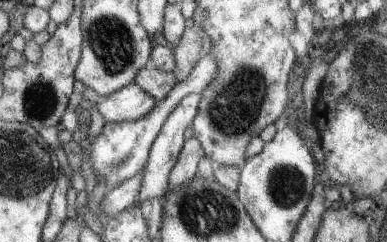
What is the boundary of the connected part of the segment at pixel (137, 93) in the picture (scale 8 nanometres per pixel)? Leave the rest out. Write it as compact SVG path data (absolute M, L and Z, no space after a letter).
M132 81L121 90L103 97L98 103L98 108L107 121L127 121L138 119L140 115L150 112L155 107L156 101Z

